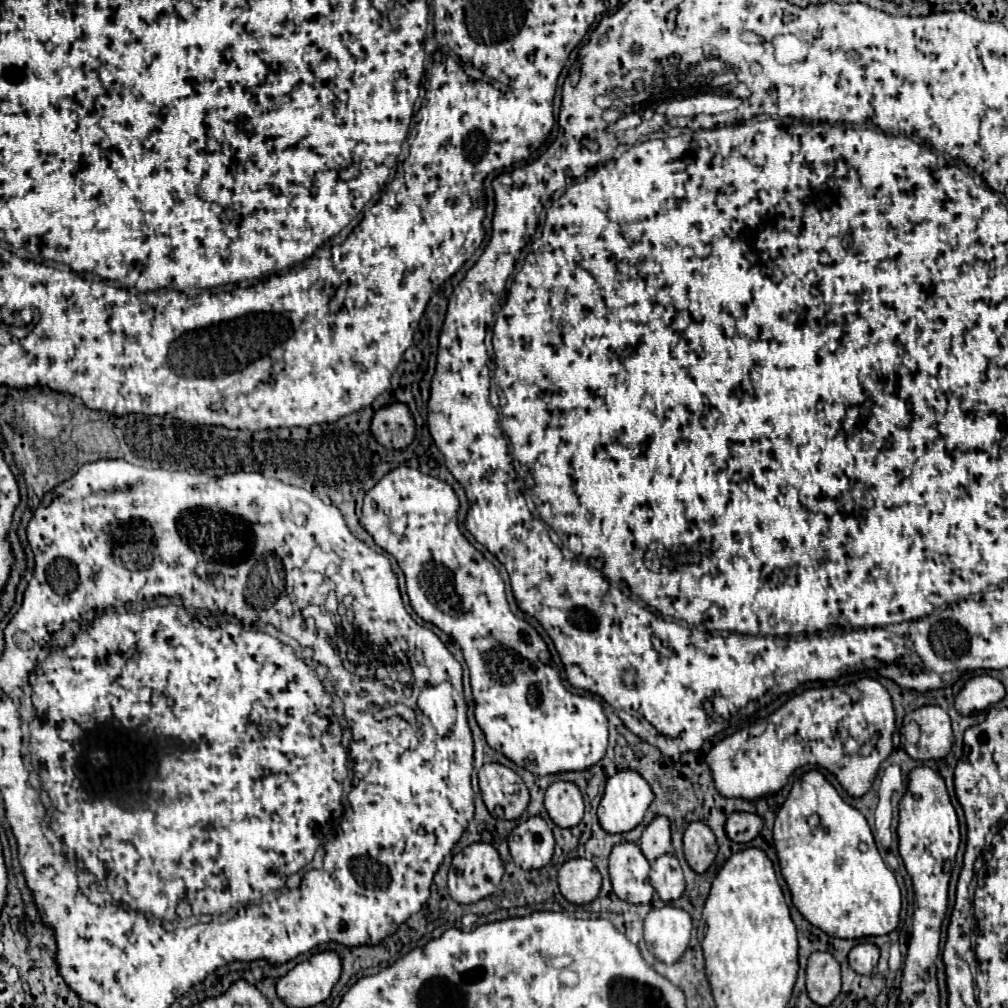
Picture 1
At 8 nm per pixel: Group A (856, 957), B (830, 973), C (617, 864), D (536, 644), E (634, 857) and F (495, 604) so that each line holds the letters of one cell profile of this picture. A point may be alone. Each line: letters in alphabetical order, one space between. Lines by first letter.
A
B
C E
D F

